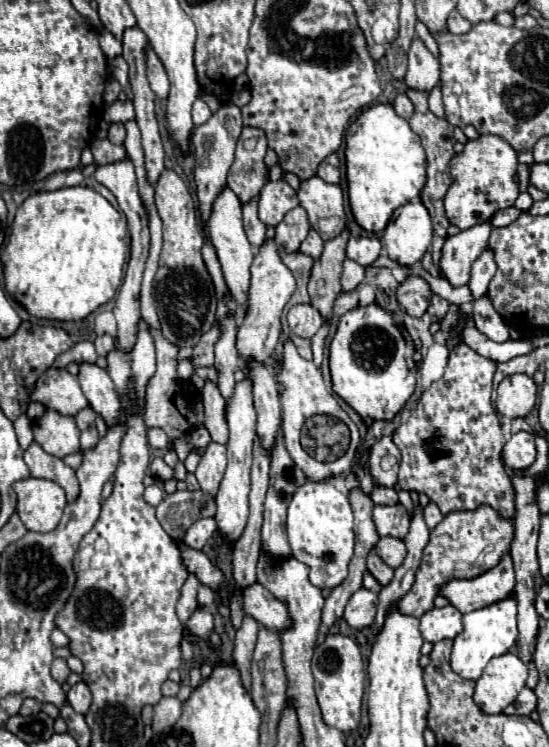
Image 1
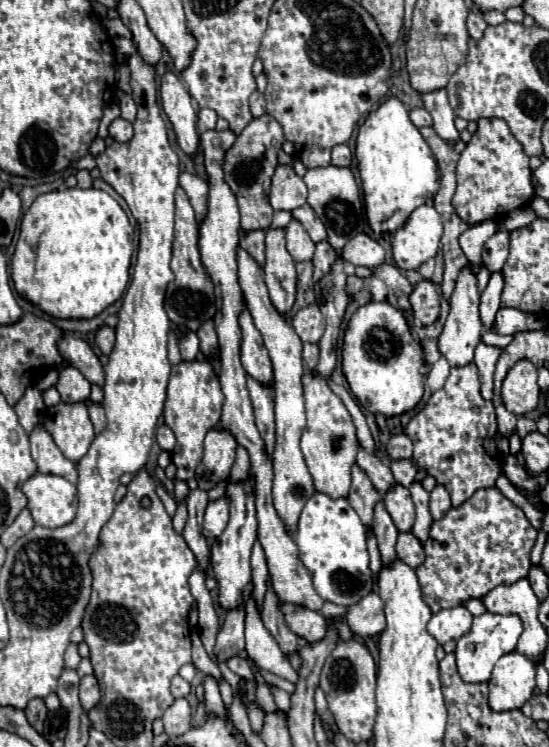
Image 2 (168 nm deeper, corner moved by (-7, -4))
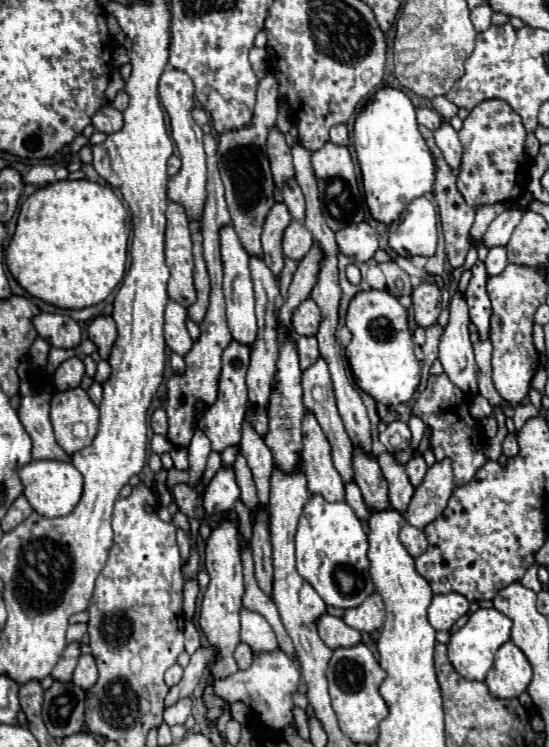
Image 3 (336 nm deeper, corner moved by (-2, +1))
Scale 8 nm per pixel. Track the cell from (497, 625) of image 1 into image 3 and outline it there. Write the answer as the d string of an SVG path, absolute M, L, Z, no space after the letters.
M477 609L465 627L461 627L455 635L449 639L449 661L455 667L455 671L465 677L465 679L475 679L475 681L485 681L487 671L493 665L495 651L511 639L511 619L503 615L497 609Z

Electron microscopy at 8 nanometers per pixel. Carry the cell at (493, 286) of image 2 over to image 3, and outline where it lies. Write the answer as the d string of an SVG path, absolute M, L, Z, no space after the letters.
M493 247L493 249L489 249L487 261L485 261L487 275L489 277L499 275L505 269L505 265L507 265L507 251L505 251L505 247Z

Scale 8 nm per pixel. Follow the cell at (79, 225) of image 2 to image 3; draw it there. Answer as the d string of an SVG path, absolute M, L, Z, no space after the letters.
M57 181L29 195L19 211L15 235L7 247L5 263L17 283L33 297L59 309L83 309L101 303L123 279L131 233L130 219L121 199L93 181Z

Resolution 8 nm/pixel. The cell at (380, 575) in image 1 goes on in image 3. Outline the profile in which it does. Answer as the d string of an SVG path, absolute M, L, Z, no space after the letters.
M355 447L353 457L353 469L355 469L355 483L359 485L363 493L363 501L371 511L387 511L389 499L387 499L387 481L383 479L377 459L373 455L363 455Z

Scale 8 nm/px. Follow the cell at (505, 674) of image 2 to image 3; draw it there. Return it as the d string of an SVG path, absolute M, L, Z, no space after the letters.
M507 641L495 653L495 663L487 673L487 687L495 699L515 699L531 683L531 665L515 643Z

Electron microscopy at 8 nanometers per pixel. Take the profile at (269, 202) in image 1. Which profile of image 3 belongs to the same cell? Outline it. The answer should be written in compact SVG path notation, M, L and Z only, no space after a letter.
M277 127L271 129L271 133L269 133L267 155L269 155L275 187L283 189L285 183L295 177L295 169L293 169L293 161L291 161L291 149L287 147L285 137L283 137L283 133L277 131Z

